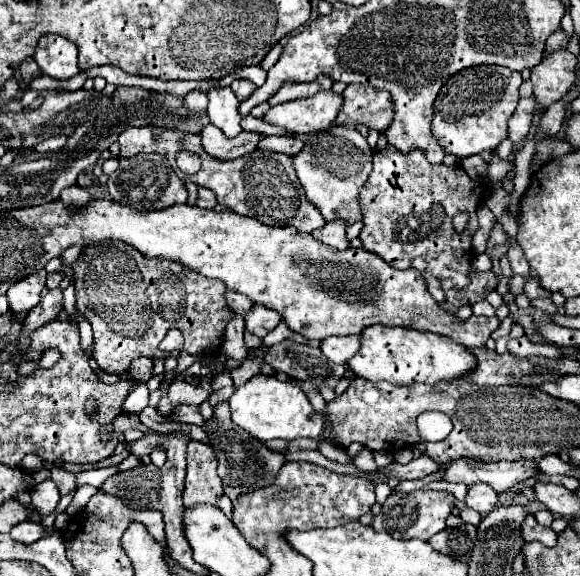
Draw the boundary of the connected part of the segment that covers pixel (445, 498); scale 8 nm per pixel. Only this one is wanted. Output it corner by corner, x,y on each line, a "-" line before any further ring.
415,490
415,492
391,492
389,498
383,502
381,512
373,518
373,528
377,532
387,532
397,540
409,540
409,538
419,538
419,540
429,540
433,534
441,532
445,528
445,520
451,514
455,506
455,496
449,492
425,492
425,490

